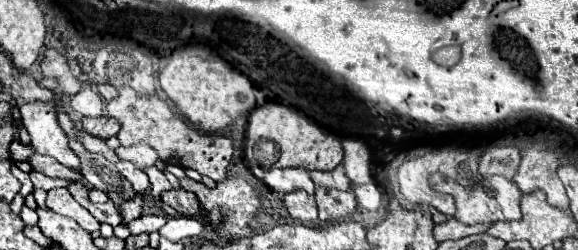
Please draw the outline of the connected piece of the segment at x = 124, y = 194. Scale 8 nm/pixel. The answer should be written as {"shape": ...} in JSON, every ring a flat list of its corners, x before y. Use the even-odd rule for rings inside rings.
{"shape":[[60,112,60,124,64,128,64,132,68,134,70,138,70,146,72,150,76,152,76,156,80,158,80,170,82,174,86,176,86,180,98,188,98,190,104,190,108,194,108,198,120,206,122,202,134,198,134,190,130,186,130,182,116,170,116,166,112,162,108,162,104,156,100,154,92,154,88,152,78,140,76,140,76,130,74,130,74,124,72,120,68,118,66,112]]}

